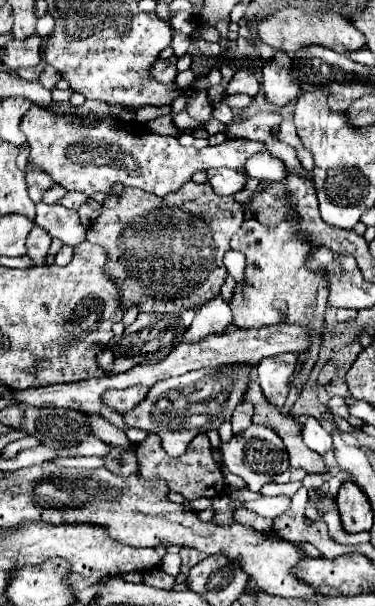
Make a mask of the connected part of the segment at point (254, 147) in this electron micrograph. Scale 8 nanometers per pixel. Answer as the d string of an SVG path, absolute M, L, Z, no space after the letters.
M31 104L29 110L23 116L23 132L27 136L31 154L29 158L43 170L47 172L57 184L61 184L67 190L77 190L83 192L85 196L93 196L95 192L109 192L109 188L119 182L123 186L135 186L141 188L145 192L157 194L157 196L167 196L169 192L177 192L183 188L183 184L191 182L195 172L207 172L209 168L243 168L247 158L259 152L267 152L263 142L257 140L247 140L247 138L227 138L223 144L219 146L205 146L201 150L197 148L185 148L177 142L177 138L173 136L159 136L143 126L137 124L129 124L117 118L105 118L99 120L95 124L83 124L77 122L71 114L61 114L51 110L49 106L39 106L39 104Z

